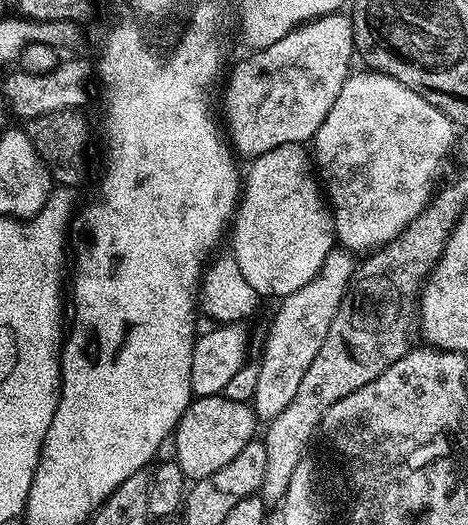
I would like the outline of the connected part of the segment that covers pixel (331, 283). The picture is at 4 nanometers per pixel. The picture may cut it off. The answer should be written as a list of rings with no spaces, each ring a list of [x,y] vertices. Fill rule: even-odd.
[[[335,247],[309,283],[278,302],[279,310],[263,345],[263,358],[257,362],[259,374],[253,398],[256,418],[270,419],[289,407],[305,371],[309,371],[309,363],[313,363],[317,351],[321,351],[321,343],[325,343],[325,335],[329,335],[329,323],[333,323],[333,315],[337,315],[337,307],[341,307],[341,299],[345,299],[347,286],[355,275],[357,261],[351,257],[354,256],[348,250]]]

